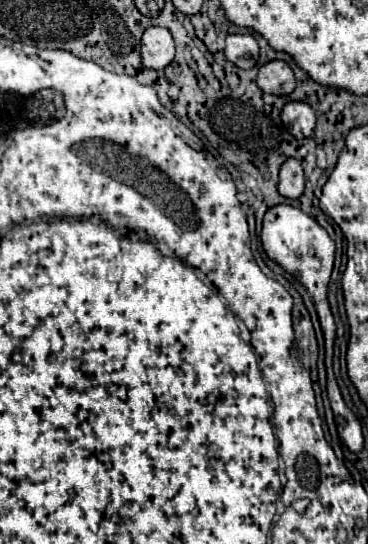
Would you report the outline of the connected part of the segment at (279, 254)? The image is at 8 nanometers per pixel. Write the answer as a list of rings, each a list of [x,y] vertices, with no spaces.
[[[277,204],[265,212],[263,218],[263,232],[261,232],[261,244],[265,254],[277,262],[283,270],[296,276],[298,281],[307,288],[313,296],[319,322],[323,328],[323,336],[327,336],[327,344],[335,340],[337,330],[335,330],[335,320],[329,310],[329,300],[327,300],[327,286],[333,270],[333,258],[335,258],[335,242],[329,238],[325,228],[321,228],[311,216],[307,216],[303,210],[293,208],[289,204]]]

